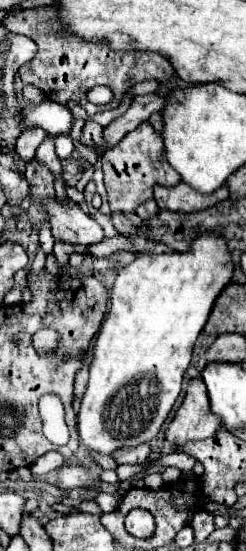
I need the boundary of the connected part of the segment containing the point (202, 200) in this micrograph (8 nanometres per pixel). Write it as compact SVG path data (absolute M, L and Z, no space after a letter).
M183 181L179 185L173 185L173 187L159 185L159 189L155 189L155 203L159 205L159 209L183 211L183 213L213 207L215 203L219 203L219 201L223 201L227 197L229 197L229 189L225 185L219 187L215 193L207 193L207 195L191 189Z

